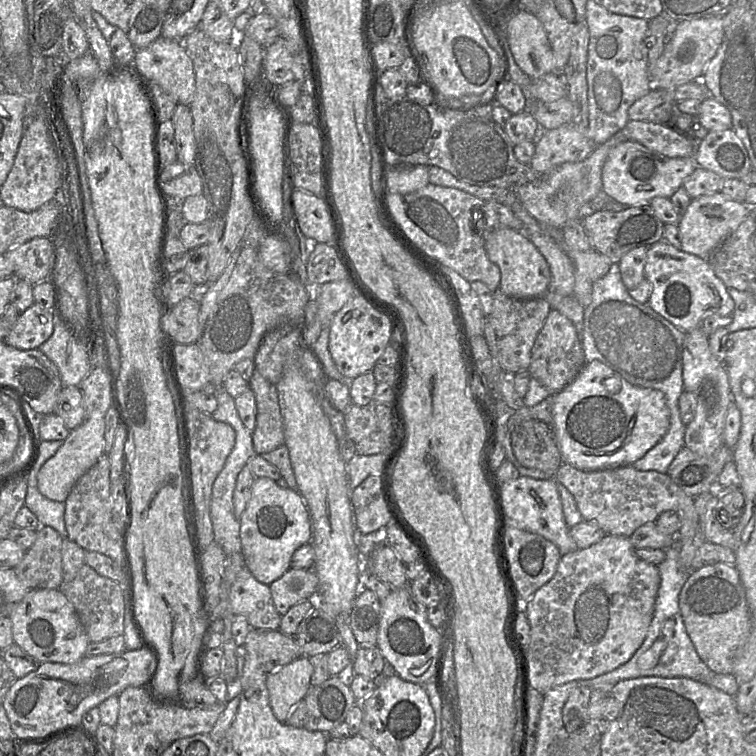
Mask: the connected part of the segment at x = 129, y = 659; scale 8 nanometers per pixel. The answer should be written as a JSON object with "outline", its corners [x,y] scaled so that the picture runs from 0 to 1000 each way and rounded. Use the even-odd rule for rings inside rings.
{"outline":[[[193,858],[165,860],[157,864],[112,868],[99,877],[60,876],[44,889],[22,898],[9,914],[3,934],[21,975],[56,974],[81,963],[102,963],[110,946],[149,919],[172,907],[188,907],[193,901],[201,866]]]}

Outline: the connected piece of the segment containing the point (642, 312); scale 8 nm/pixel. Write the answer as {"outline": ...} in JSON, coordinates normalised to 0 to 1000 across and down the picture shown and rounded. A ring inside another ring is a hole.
{"outline":[[[810,349],[803,362],[784,374],[783,396],[772,407],[770,459],[775,480],[791,476],[817,492],[832,507],[878,520],[886,542],[886,563],[877,579],[849,606],[836,614],[845,623],[866,623],[881,627],[897,598],[906,590],[906,562],[899,553],[897,529],[905,519],[903,460],[907,440],[866,413],[858,402],[839,397],[821,368],[819,349]]]}

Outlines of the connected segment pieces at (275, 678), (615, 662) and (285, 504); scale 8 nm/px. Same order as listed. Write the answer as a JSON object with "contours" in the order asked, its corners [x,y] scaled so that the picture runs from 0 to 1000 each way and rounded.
{"contours":[[[[399,868],[353,892],[356,930],[365,951],[377,955],[386,937],[405,919],[411,907],[414,880]]],[[[800,708],[792,717],[770,728],[761,728],[743,734],[731,765],[713,778],[698,795],[690,796],[693,810],[701,828],[701,849],[697,857],[692,857],[694,866],[696,888],[702,909],[720,919],[728,911],[767,899],[780,899],[808,889],[827,878],[849,853],[864,817],[866,796],[874,770],[870,749],[847,739],[833,717],[832,710]]],[[[339,631],[331,660],[317,683],[317,714],[324,745],[339,767],[357,774],[385,751],[385,737],[411,713],[405,661],[396,649],[370,644],[361,634]]]]}

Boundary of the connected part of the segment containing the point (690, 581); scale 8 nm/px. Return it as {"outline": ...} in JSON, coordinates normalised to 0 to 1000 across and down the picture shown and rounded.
{"outline":[[[948,743],[914,755],[898,786],[898,803],[927,873],[948,892],[968,892],[974,864],[995,829],[985,779],[972,749]]]}

